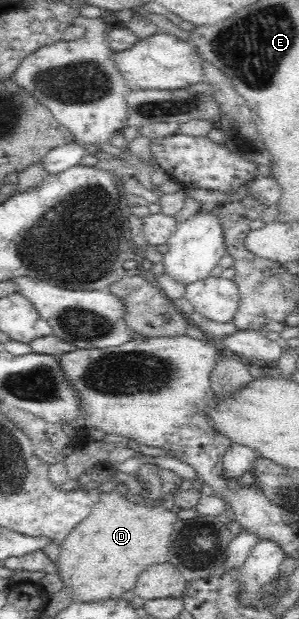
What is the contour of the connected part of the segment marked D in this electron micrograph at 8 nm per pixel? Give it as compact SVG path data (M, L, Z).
M114 490L101 494L99 500L86 516L61 542L60 557L55 565L62 579L64 588L68 588L74 596L74 602L94 602L111 598L120 598L134 588L138 577L150 565L169 562L169 541L174 522L177 520L176 510L170 510L166 504L139 505L126 500Z

